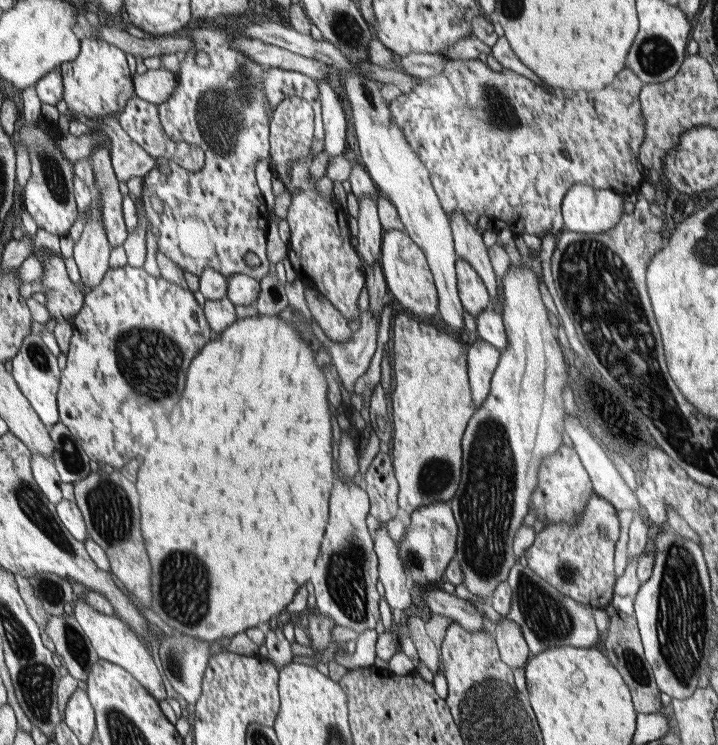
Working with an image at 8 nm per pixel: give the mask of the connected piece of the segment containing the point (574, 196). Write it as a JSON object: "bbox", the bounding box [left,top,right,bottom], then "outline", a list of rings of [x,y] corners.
{"bbox":[561,184,621,234],"outline":[[[573,184],[561,200],[563,230],[581,234],[599,234],[611,230],[621,210],[621,194],[611,190],[595,190],[589,184]]]}

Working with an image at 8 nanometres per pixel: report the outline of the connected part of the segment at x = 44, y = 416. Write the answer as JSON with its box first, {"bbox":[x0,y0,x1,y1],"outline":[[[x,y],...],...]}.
{"bbox":[11,334,61,430],"outline":[[[29,334],[23,340],[17,356],[11,358],[11,372],[13,372],[13,380],[21,388],[21,394],[29,400],[39,420],[43,422],[43,426],[51,430],[55,422],[59,422],[59,410],[55,410],[55,390],[57,390],[57,384],[61,384],[61,378],[59,378],[59,368],[55,364],[53,352],[45,348],[45,344],[37,334]]]}

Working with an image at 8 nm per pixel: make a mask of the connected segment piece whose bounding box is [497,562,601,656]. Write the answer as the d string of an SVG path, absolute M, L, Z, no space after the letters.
M519 562L511 566L505 582L511 588L511 606L507 614L497 616L497 622L511 620L513 624L517 624L531 656L537 656L539 652L549 648L597 648L601 634L599 630L595 630L591 606L583 606L569 596L559 594L551 584L547 584L531 568L521 566Z

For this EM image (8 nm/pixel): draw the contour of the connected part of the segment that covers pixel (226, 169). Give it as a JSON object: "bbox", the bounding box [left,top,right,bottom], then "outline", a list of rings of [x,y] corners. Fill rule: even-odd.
{"bbox":[141,26,271,280],"outline":[[[195,26],[191,32],[195,46],[191,52],[185,54],[185,60],[181,62],[179,74],[177,76],[177,88],[173,94],[159,104],[159,116],[161,124],[165,126],[165,132],[171,140],[175,142],[185,142],[199,146],[205,154],[205,164],[199,172],[191,170],[181,170],[173,168],[171,162],[167,160],[157,160],[155,168],[147,172],[141,184],[141,202],[147,216],[147,222],[153,224],[159,232],[157,236],[157,250],[161,250],[163,256],[167,256],[173,264],[183,268],[183,272],[189,272],[199,278],[205,268],[213,268],[213,272],[219,272],[223,278],[231,278],[237,274],[249,276],[253,280],[265,278],[265,272],[269,270],[267,258],[265,258],[265,228],[267,228],[267,210],[261,190],[257,190],[259,184],[255,184],[255,164],[257,160],[267,160],[271,154],[269,146],[269,112],[265,108],[265,94],[261,88],[261,70],[263,66],[255,64],[247,56],[241,56],[233,50],[229,50],[229,42],[233,40],[235,34],[223,32],[223,30],[213,30],[213,28],[201,28]],[[203,52],[207,58],[207,66],[199,66],[195,62],[195,56]],[[159,166],[167,166],[169,172],[167,176],[159,172]],[[157,196],[163,202],[163,212],[157,214],[153,212],[149,198]],[[247,252],[253,252],[259,258],[259,266],[249,268],[243,264],[243,256]]]}

